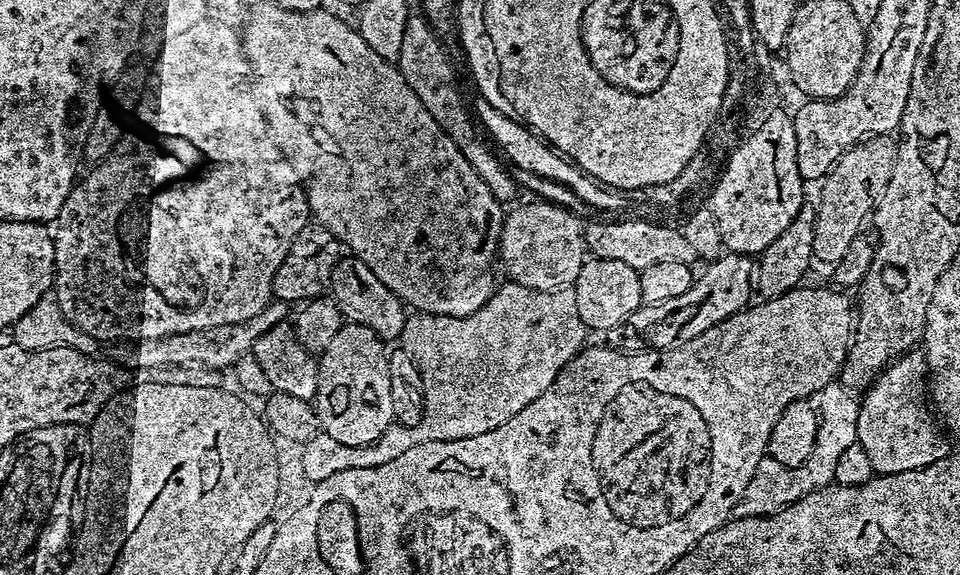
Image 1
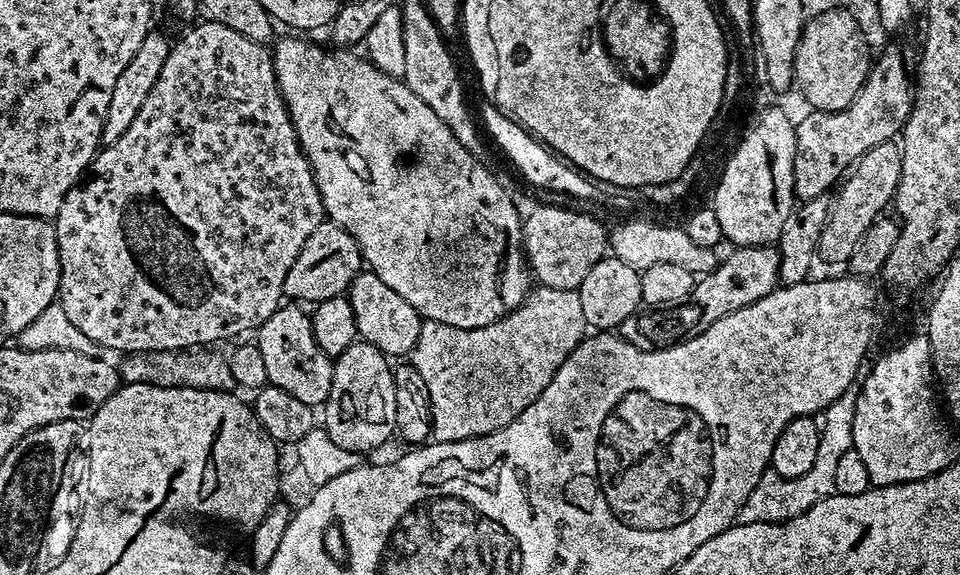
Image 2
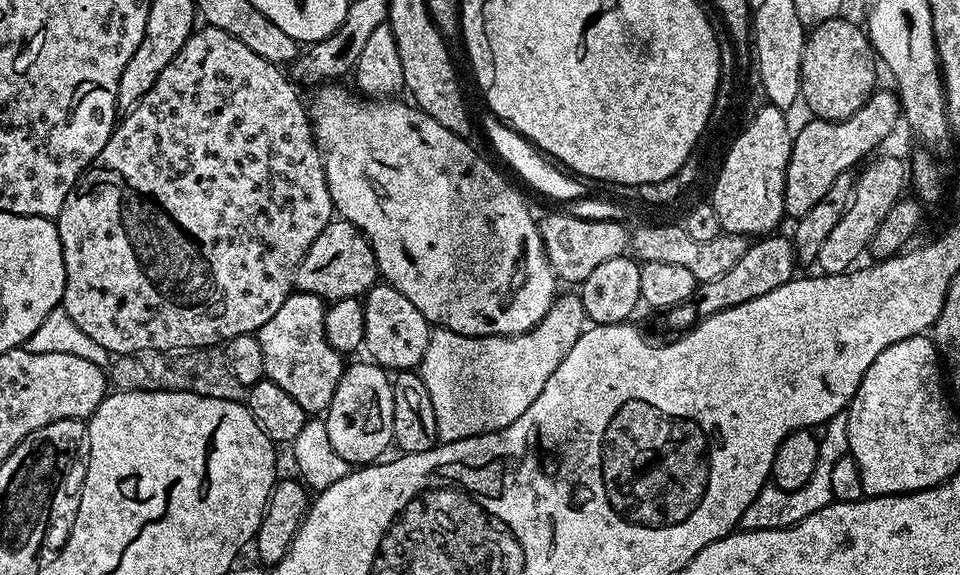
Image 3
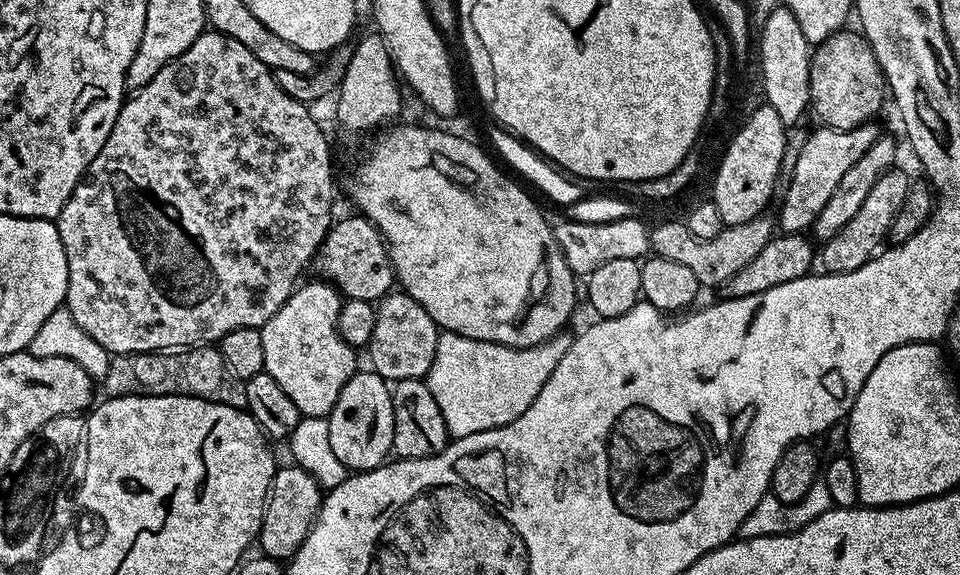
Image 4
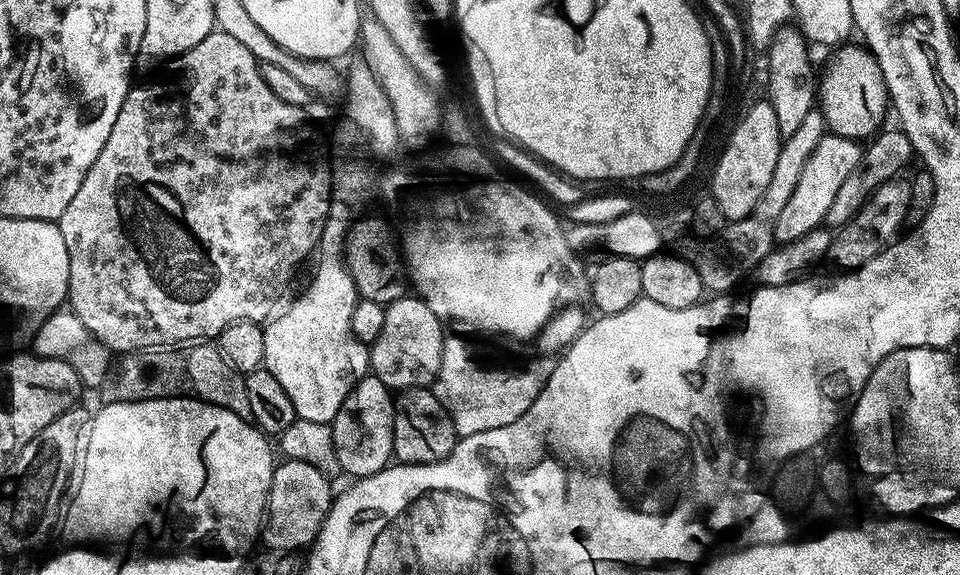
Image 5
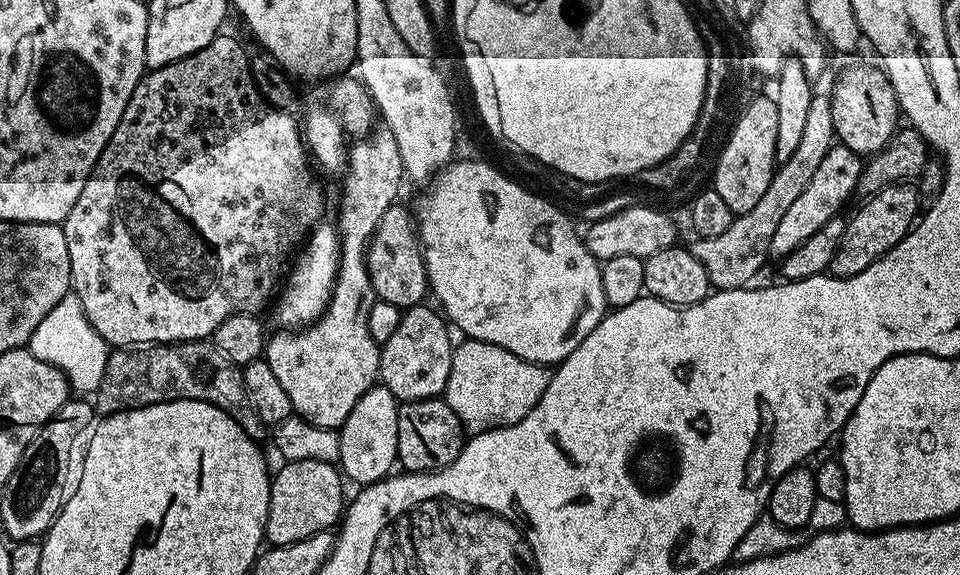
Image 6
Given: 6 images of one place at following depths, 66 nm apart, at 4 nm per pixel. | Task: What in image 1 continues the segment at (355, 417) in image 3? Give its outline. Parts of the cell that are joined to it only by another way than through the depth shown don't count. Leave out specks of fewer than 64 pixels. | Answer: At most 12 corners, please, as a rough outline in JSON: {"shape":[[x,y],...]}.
{"shape":[[348,324],[319,357],[323,432],[365,448],[394,423],[385,341]]}

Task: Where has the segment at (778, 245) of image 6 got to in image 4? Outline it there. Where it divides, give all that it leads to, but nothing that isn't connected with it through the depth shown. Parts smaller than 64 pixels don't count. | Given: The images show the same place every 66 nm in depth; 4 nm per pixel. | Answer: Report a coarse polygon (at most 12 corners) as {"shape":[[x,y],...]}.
{"shape":[[875,123],[807,133],[778,228],[811,229],[846,170],[882,134]]}

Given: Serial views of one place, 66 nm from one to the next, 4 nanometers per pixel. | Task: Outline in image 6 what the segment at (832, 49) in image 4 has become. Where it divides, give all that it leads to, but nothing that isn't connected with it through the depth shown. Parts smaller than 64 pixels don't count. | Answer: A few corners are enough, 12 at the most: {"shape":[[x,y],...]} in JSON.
{"shape":[[880,66],[846,69],[830,91],[836,140],[871,158],[902,120]]}

